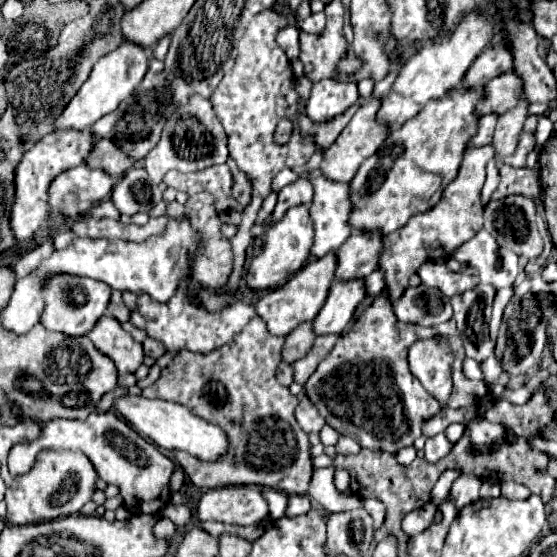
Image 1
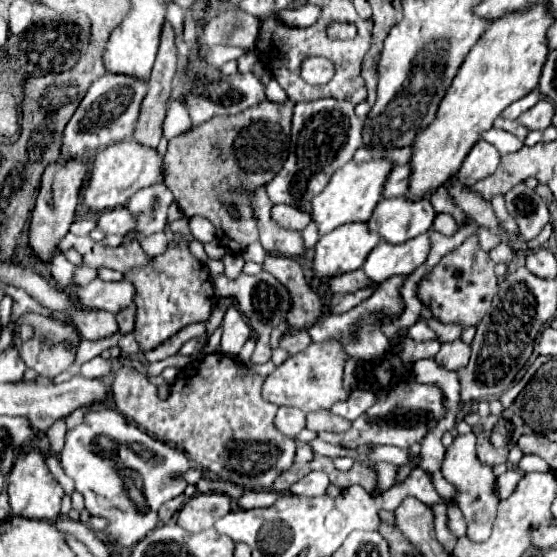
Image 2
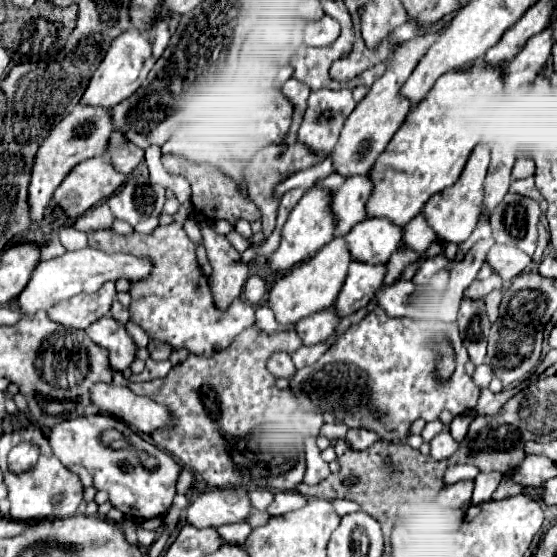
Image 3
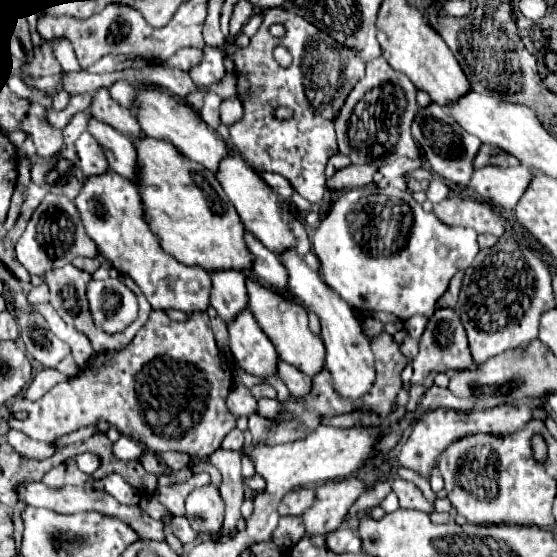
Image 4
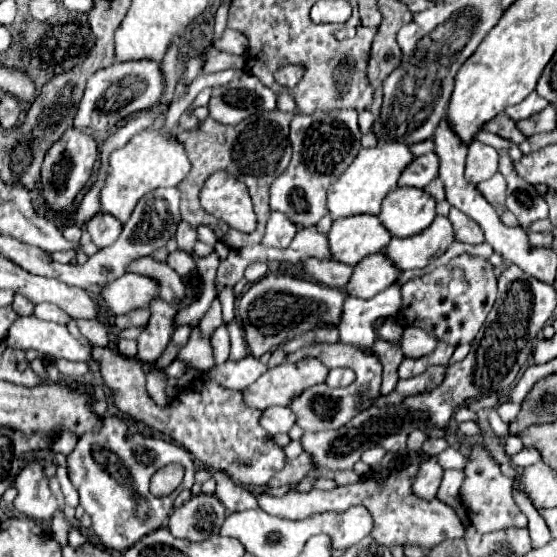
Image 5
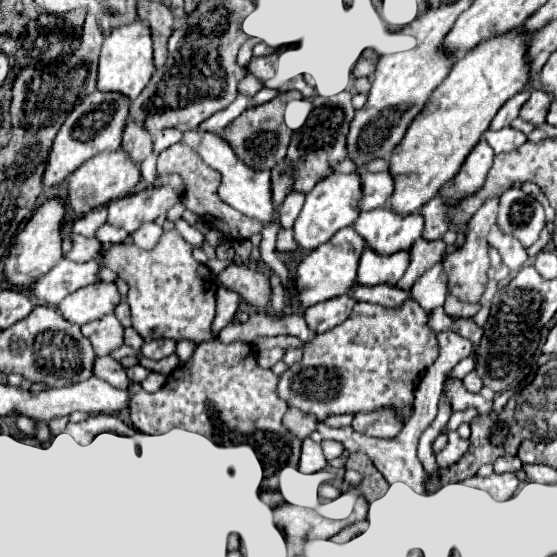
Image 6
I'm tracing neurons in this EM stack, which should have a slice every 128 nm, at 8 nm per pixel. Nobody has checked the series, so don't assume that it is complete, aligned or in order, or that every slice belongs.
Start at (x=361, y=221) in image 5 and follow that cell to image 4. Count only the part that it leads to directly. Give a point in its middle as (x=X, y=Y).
(x=285, y=321)

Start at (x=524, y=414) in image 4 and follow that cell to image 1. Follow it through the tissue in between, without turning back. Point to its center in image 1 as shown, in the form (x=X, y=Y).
(x=121, y=457)

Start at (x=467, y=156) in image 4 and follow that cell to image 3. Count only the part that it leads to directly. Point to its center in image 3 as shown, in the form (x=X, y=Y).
(x=186, y=85)

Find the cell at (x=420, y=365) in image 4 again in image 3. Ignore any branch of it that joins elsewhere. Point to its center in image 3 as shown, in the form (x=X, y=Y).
(x=112, y=336)

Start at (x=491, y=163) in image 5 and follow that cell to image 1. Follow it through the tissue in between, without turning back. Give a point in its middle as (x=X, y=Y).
(x=435, y=235)

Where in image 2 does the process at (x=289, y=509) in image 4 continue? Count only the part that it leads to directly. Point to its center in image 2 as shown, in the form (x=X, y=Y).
(x=201, y=513)

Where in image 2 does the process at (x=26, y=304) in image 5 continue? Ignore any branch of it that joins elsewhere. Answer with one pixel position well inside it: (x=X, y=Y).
(x=43, y=354)

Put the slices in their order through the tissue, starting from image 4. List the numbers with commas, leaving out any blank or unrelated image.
4, 1, 3, 6, 2, 5

